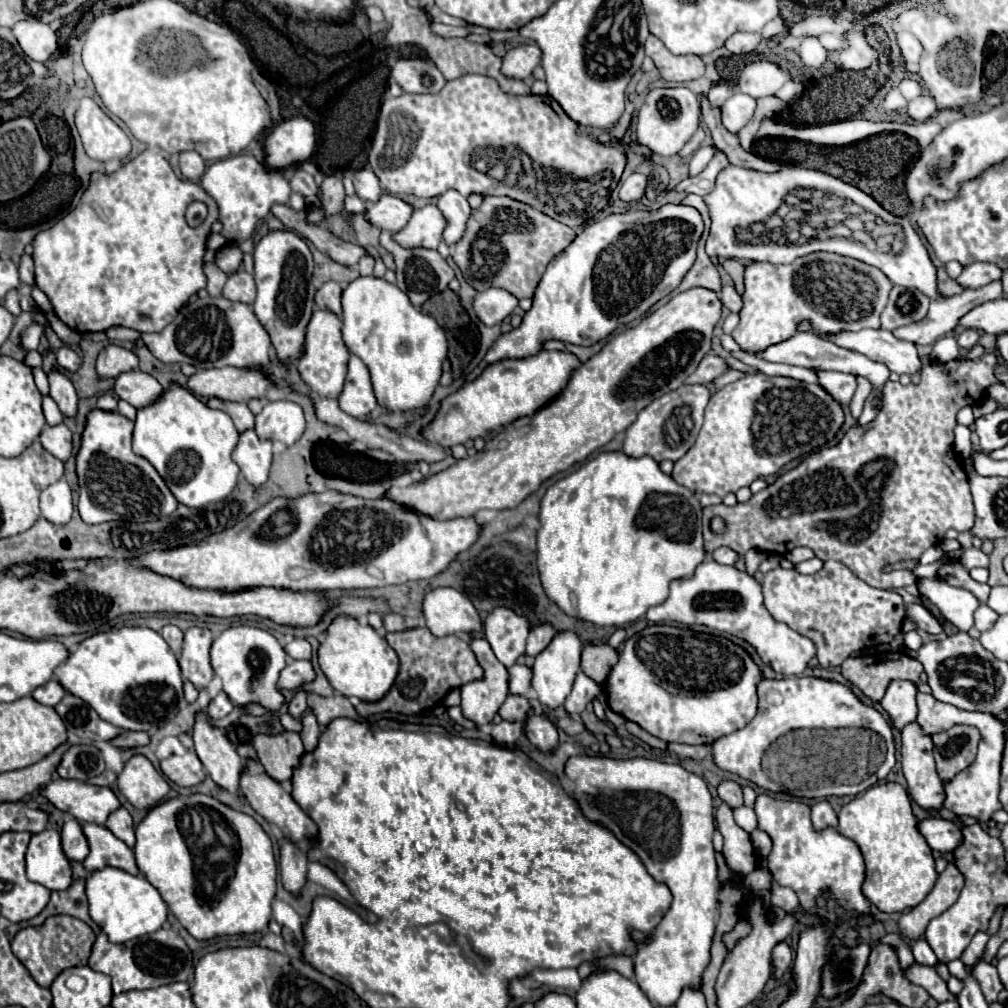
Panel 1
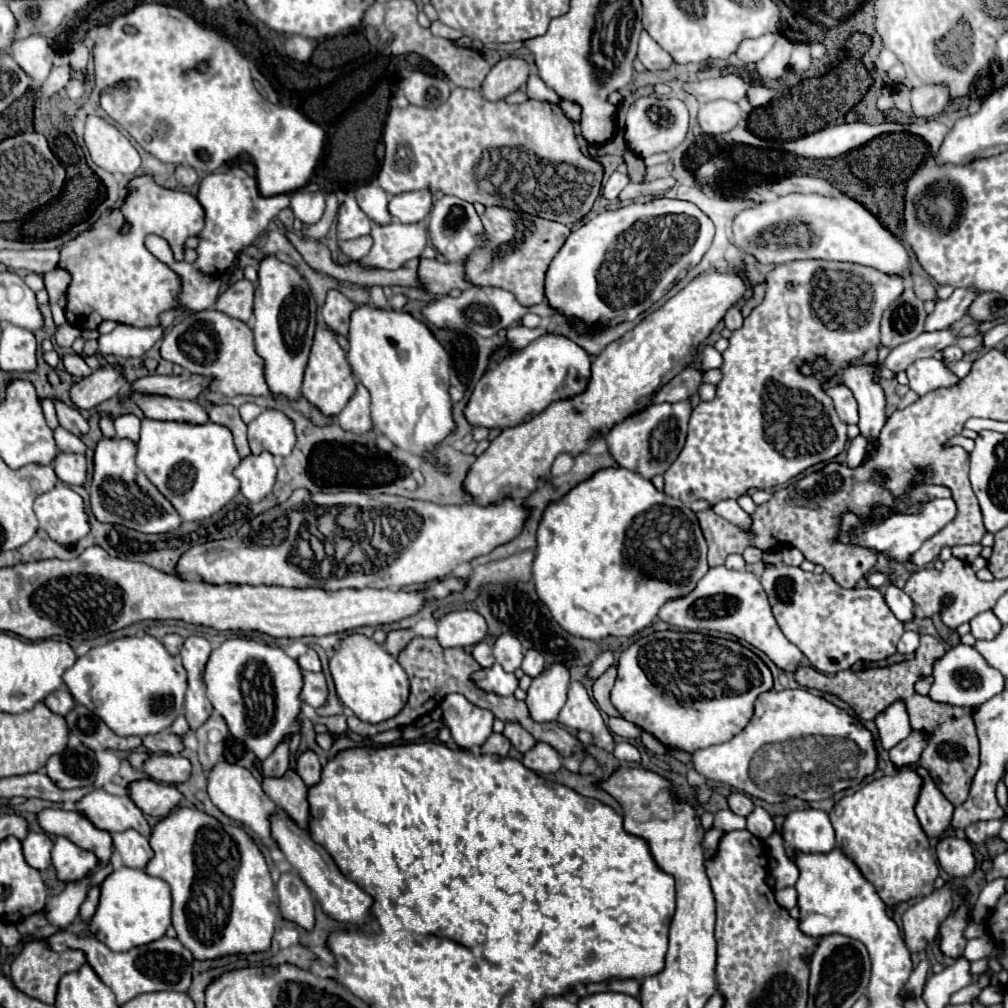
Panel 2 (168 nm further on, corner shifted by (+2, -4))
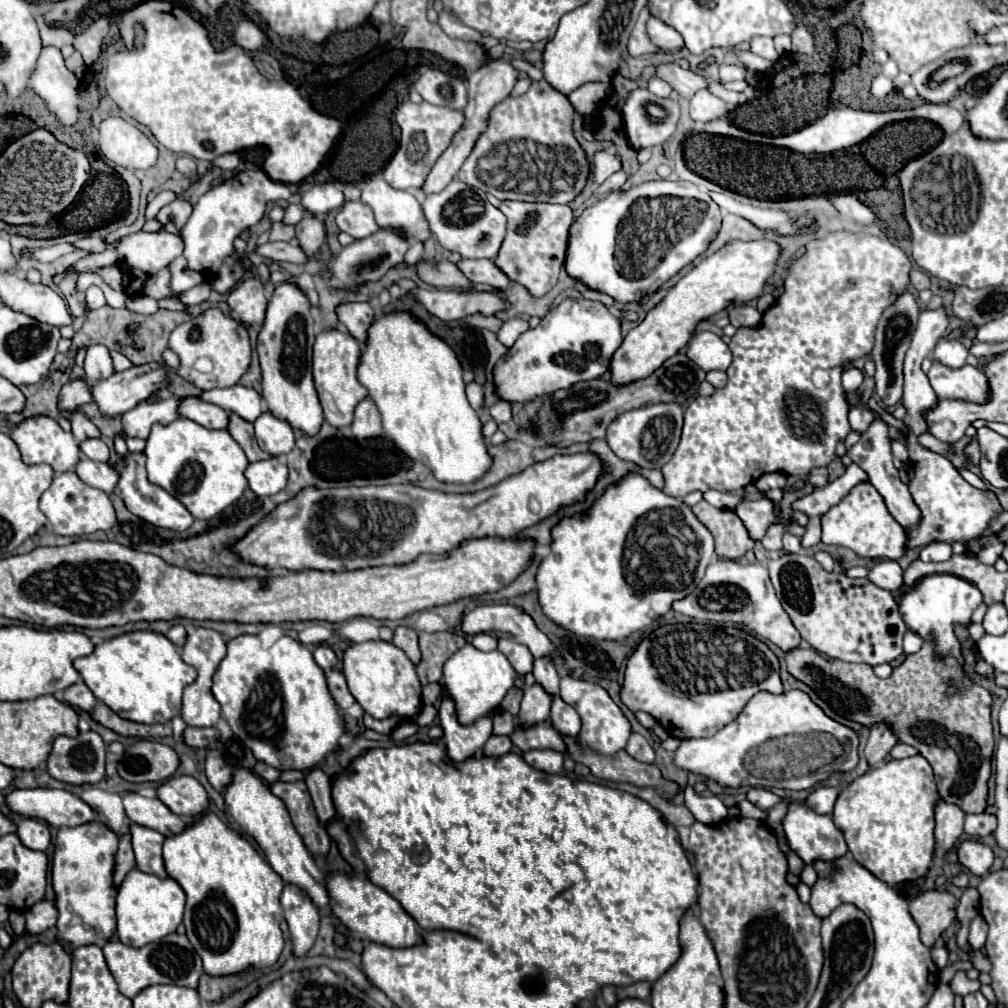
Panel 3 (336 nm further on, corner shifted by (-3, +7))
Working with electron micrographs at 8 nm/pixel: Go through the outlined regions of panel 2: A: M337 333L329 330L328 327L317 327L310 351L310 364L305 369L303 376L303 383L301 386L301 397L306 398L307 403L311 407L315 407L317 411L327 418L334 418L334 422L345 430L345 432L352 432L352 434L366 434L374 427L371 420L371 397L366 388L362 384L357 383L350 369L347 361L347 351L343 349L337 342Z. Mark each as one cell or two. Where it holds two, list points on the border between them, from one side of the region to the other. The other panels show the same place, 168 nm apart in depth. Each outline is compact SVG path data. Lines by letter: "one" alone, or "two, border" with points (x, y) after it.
A: two, border (357, 383), (355, 391), (335, 418)

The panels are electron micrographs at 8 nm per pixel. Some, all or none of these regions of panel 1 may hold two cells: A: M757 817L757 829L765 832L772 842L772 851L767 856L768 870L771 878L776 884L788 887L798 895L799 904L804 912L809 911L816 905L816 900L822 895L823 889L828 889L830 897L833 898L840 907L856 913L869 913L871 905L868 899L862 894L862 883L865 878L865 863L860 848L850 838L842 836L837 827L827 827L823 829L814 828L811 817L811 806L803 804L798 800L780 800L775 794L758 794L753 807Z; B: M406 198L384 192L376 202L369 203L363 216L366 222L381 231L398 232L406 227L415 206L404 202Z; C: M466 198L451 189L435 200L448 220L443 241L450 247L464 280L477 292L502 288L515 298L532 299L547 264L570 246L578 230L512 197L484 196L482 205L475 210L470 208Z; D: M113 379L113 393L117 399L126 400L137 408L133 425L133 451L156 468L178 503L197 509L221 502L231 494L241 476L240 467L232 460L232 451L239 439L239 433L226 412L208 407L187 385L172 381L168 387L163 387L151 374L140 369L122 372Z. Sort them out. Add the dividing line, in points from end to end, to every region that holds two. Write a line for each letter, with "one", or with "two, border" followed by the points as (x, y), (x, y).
A: one
B: one
C: two, border (471, 209), (462, 235), (450, 247)
D: two, border (163, 387), (161, 392), (150, 403), (142, 405), (137, 409)

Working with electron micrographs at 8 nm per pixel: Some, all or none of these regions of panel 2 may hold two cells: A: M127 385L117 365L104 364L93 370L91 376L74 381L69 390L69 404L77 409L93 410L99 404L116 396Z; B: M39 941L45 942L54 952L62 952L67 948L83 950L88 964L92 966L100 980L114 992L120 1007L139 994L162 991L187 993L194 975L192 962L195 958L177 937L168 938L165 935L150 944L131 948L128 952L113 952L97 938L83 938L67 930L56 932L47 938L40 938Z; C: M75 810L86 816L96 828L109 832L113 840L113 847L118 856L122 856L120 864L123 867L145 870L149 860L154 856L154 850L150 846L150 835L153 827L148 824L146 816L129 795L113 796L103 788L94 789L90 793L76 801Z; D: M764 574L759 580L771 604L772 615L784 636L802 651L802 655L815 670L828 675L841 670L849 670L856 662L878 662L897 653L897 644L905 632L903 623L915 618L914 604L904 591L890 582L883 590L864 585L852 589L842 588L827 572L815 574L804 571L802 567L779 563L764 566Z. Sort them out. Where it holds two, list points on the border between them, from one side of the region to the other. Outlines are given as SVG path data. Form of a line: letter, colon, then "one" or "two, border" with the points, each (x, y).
A: one
B: one
C: two, border (111, 835), (116, 831), (124, 831), (131, 828), (148, 838)
D: two, border (882, 590), (882, 599), (889, 610), (902, 623)

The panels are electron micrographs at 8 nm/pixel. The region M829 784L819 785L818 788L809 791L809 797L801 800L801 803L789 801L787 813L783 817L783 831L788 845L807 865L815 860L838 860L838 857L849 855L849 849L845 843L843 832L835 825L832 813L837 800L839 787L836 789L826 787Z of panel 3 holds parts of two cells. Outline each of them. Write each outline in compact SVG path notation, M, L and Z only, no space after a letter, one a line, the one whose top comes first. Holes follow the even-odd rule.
M829 784L819 785L818 788L807 793L809 797L807 797L807 799L804 798L804 801L808 808L813 809L817 813L833 813L839 787L835 786L836 789L831 789L831 787L826 787L828 785Z
M789 801L787 813L783 817L783 831L788 845L807 865L815 860L838 860L838 857L849 855L843 832L835 825L832 814L817 813L808 808L805 801L794 803Z

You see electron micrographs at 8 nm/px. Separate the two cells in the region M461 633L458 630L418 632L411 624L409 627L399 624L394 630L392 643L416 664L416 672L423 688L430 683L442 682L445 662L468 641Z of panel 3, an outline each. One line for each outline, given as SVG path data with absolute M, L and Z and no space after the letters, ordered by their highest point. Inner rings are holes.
M399 624L394 630L392 643L403 650L413 664L419 663L421 653L418 644L418 631L414 630L413 625L409 624L409 627L403 627L403 624Z
M458 630L418 632L421 657L419 663L416 663L416 672L422 688L430 683L442 682L445 662L468 641L461 633Z

